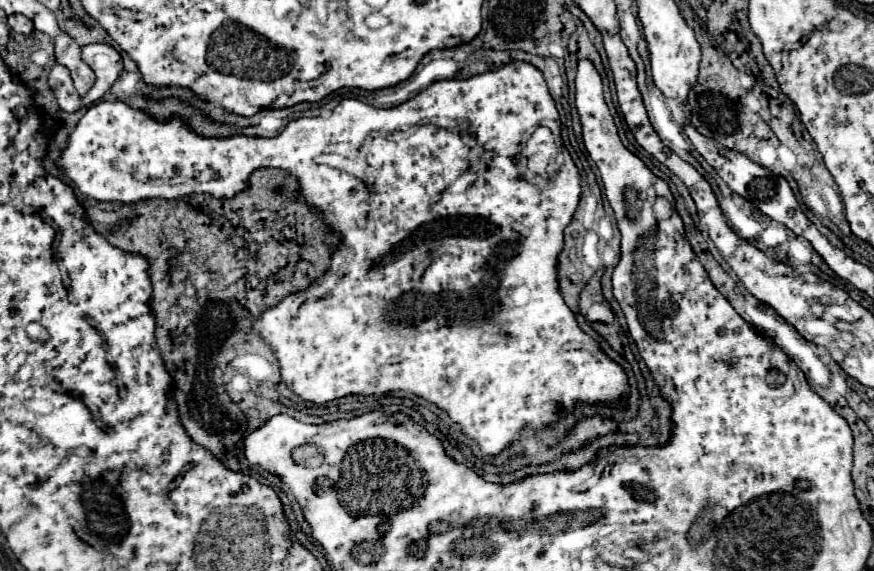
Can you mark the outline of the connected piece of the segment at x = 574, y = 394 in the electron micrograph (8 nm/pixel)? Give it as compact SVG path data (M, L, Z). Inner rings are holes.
M510 61L494 71L468 79L436 81L406 103L389 109L368 107L358 99L344 99L330 117L294 119L280 135L270 139L246 135L204 139L192 133L180 119L158 123L144 111L136 111L122 101L106 101L88 107L86 115L70 133L68 145L62 149L56 167L74 181L86 197L116 203L178 199L194 193L232 199L248 189L248 177L252 171L260 167L288 171L298 179L304 201L322 213L326 225L332 231L338 231L342 239L334 249L330 269L324 275L314 279L304 291L286 295L278 305L266 309L254 321L258 335L274 349L280 363L282 383L304 401L318 406L346 395L384 395L390 391L414 393L428 403L442 407L454 423L460 423L464 435L478 443L484 455L496 457L520 437L524 427L550 427L582 405L602 403L614 409L624 409L626 397L630 395L626 371L578 327L574 313L562 299L558 287L558 255L564 247L564 229L572 221L580 201L580 177L574 161L568 157L558 171L552 189L538 191L518 177L512 159L520 150L518 156L526 157L524 145L530 141L530 136L526 138L526 129L532 127L531 135L546 129L542 133L550 133L548 143L556 143L560 148L560 115L542 73L526 61ZM434 117L466 119L470 129L476 129L478 137L480 127L488 131L482 145L496 157L490 161L484 179L476 179L476 183L472 183L464 193L446 193L450 179L444 179L442 175L442 155L456 155L456 159L462 159L464 173L464 169L468 169L470 151L460 141L458 131L432 125ZM386 135L410 135L410 139L402 139L402 143L390 141L390 151L386 151ZM367 156L368 177L362 179ZM386 307L390 307L388 321L398 321L402 325L416 325L434 315L446 317L446 325L466 325L466 321L482 321L488 319L488 315L490 323L486 323L486 327L458 331L450 343L446 343L446 339L434 343L434 319L422 323L422 327L414 327L414 331L402 331L398 323L386 323ZM414 339L426 343L426 351L410 355L410 351L414 351Z

